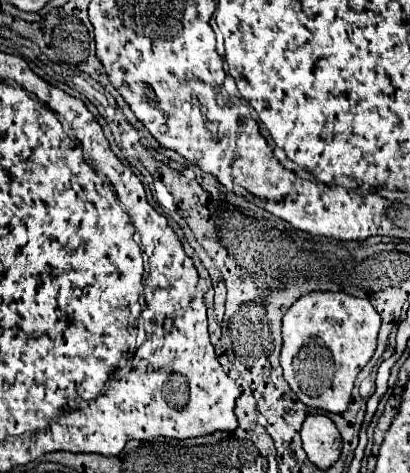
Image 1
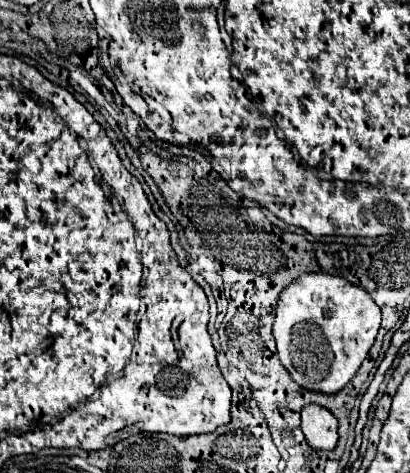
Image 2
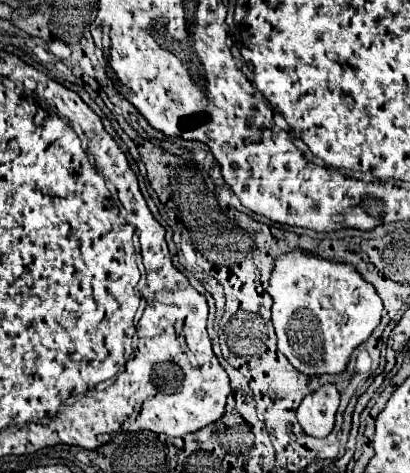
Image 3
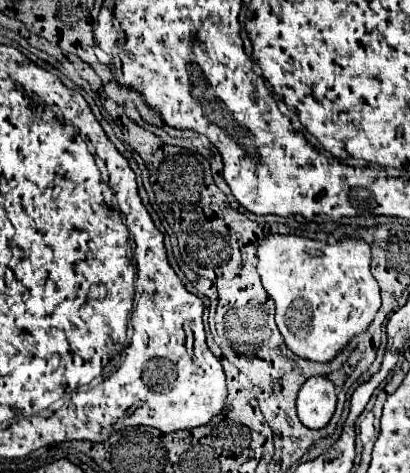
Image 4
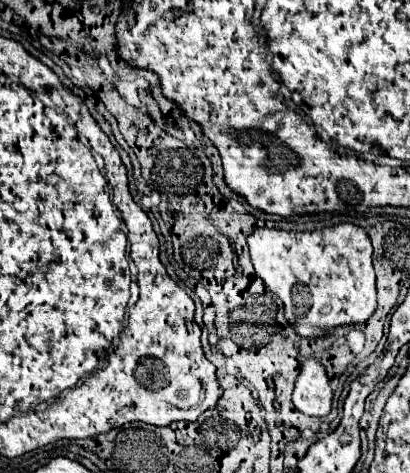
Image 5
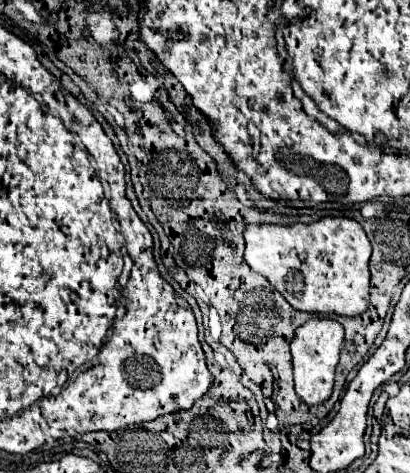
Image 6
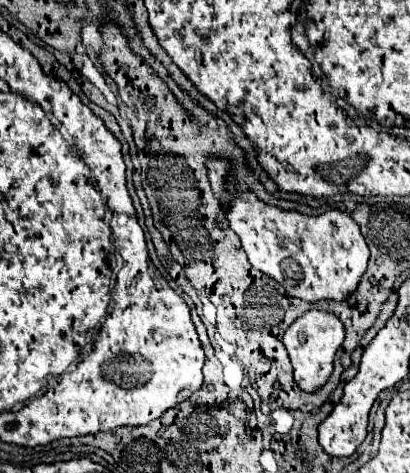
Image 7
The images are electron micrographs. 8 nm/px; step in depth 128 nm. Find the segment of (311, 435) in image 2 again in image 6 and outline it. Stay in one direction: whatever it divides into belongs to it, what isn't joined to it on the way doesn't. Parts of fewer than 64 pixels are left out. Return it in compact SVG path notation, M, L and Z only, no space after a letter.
M314 318L296 328L294 338L290 342L290 352L292 352L296 394L300 396L300 400L312 406L312 404L322 404L324 400L330 398L334 386L334 368L338 364L342 344L344 344L344 328L336 320Z

